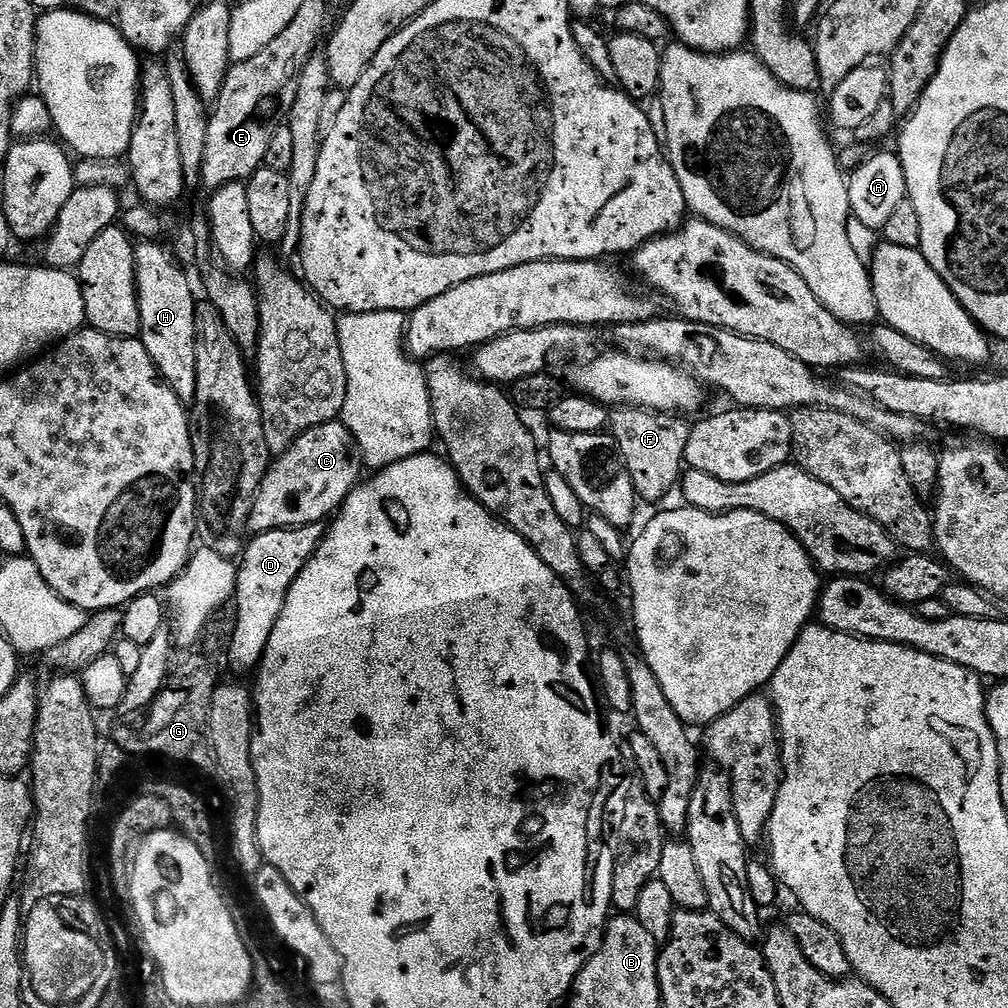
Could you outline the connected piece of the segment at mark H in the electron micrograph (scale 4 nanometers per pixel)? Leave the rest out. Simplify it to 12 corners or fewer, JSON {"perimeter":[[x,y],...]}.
{"perimeter":[[160,242],[136,244],[139,340],[196,399],[198,297]]}

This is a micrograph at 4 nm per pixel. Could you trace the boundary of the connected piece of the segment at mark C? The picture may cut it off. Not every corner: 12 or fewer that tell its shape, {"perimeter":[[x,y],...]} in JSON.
{"perimeter":[[343,422],[271,461],[253,533],[327,521],[361,483]]}

